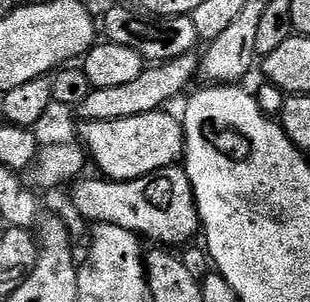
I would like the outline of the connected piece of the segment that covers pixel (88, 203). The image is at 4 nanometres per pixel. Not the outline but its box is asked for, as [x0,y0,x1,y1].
[71,167,201,246]

